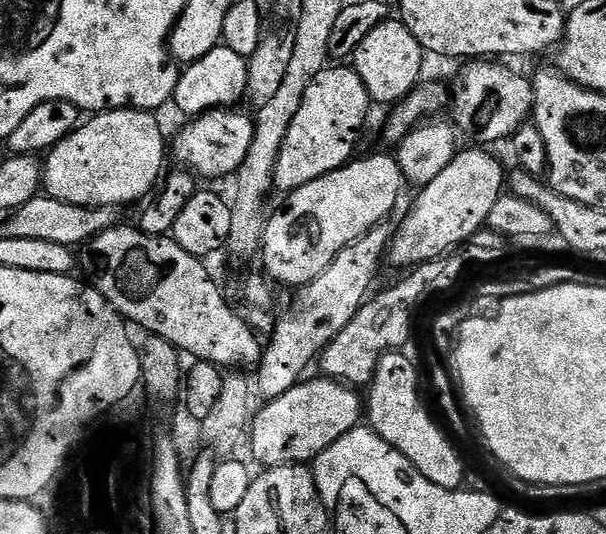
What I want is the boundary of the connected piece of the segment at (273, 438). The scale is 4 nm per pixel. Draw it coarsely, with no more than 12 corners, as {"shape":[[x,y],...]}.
{"shape":[[302,380],[258,409],[262,466],[311,463],[358,428],[363,397]]}

